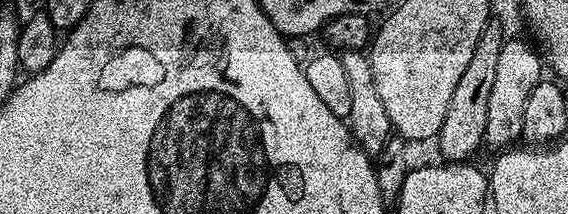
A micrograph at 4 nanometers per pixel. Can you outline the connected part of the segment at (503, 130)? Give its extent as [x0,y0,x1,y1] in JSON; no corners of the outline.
[484,36,542,151]

